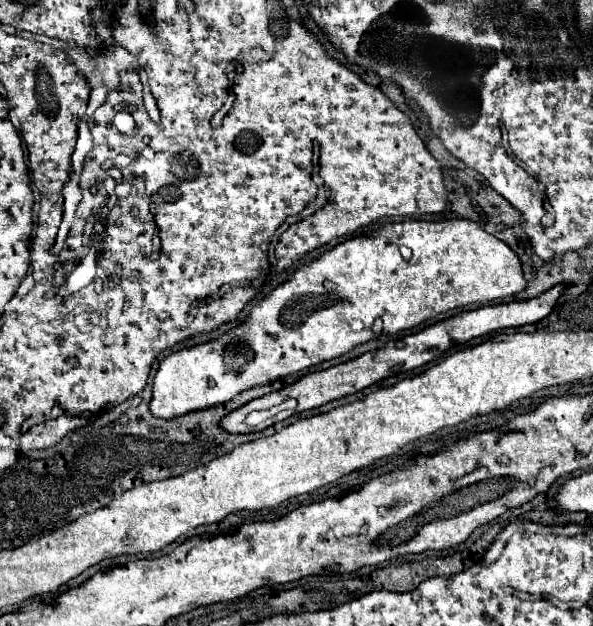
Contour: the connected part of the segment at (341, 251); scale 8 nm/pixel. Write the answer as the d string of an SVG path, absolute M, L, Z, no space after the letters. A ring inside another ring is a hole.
M459 218L445 222L407 220L399 224L387 224L369 236L351 238L331 248L317 260L301 266L287 282L265 296L241 326L233 328L221 338L193 348L183 348L163 358L153 380L153 398L149 410L155 418L163 420L205 410L229 402L239 392L249 388L263 386L271 380L297 374L305 368L347 354L355 346L371 340L371 326L375 318L383 320L383 334L397 334L453 308L487 304L513 296L525 286L527 280L523 276L519 256L475 222ZM399 246L409 246L413 250L413 258L405 260L399 252Z

